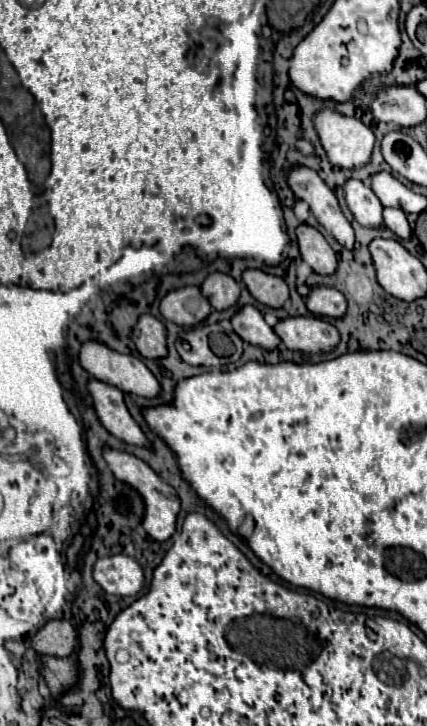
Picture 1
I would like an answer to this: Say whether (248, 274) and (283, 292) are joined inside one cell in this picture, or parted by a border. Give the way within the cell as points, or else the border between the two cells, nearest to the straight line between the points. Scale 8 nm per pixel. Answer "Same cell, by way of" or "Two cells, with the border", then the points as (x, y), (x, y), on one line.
Same cell, by way of (278, 292)

